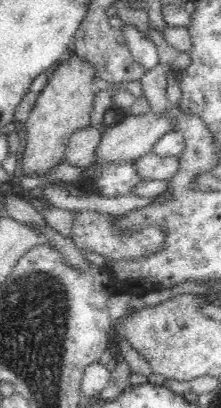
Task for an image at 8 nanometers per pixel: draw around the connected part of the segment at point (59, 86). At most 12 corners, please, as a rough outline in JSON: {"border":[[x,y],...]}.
{"border":[[80,57],[50,72],[25,122],[21,171],[43,177],[90,125],[96,77]]}

